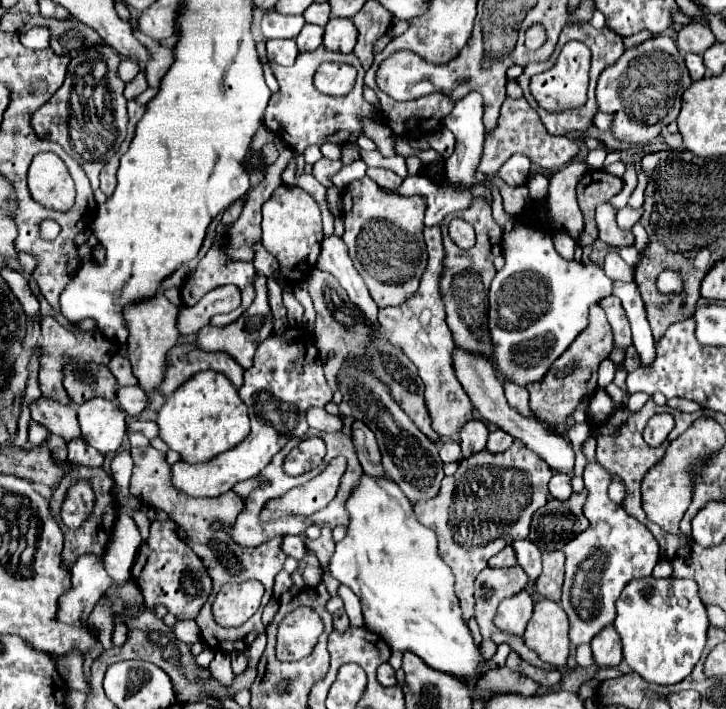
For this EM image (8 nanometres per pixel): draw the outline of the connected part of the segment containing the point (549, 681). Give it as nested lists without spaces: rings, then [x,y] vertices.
[[[522,663],[520,665],[520,671],[522,671],[522,675],[526,675],[530,679],[536,679],[536,683],[542,685],[542,687],[552,687],[552,685],[556,685],[560,681],[560,671],[536,669],[536,667],[528,665],[528,663]]]

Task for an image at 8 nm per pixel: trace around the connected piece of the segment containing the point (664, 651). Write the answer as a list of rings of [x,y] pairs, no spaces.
[[[636,579],[624,587],[616,601],[614,629],[622,637],[624,661],[648,683],[676,685],[688,677],[700,661],[708,627],[698,587],[690,579]]]

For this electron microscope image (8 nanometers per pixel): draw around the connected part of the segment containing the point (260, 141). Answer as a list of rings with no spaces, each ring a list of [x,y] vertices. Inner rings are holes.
[[[265,126],[260,127],[254,135],[250,149],[252,151],[260,151],[262,147],[267,143],[272,143],[276,135],[268,130]]]

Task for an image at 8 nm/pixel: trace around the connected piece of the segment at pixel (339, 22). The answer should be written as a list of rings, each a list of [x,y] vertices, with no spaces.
[[[332,17],[328,25],[324,27],[324,47],[328,51],[338,51],[338,53],[352,53],[356,45],[356,27],[350,19],[338,19]]]

